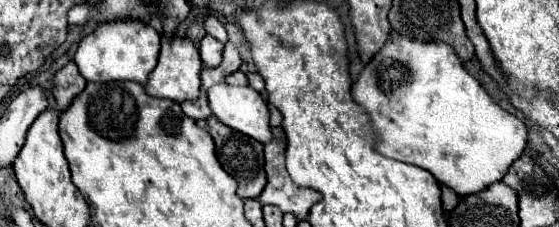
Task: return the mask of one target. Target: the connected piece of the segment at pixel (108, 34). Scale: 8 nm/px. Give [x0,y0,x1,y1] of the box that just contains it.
[75,21,161,85]

